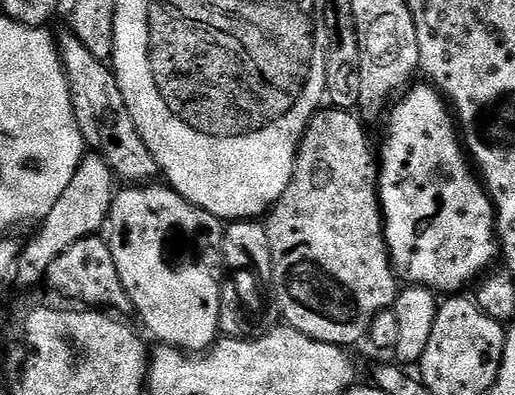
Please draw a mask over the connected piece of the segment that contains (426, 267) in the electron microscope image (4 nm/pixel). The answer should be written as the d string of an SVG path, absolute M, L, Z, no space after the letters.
M418 84L409 87L391 105L386 116L388 129L384 132L384 145L378 148L378 187L384 214L384 237L392 269L405 285L430 288L437 294L460 294L465 291L464 284L479 281L497 263L496 209L464 151L449 105L431 84Z

